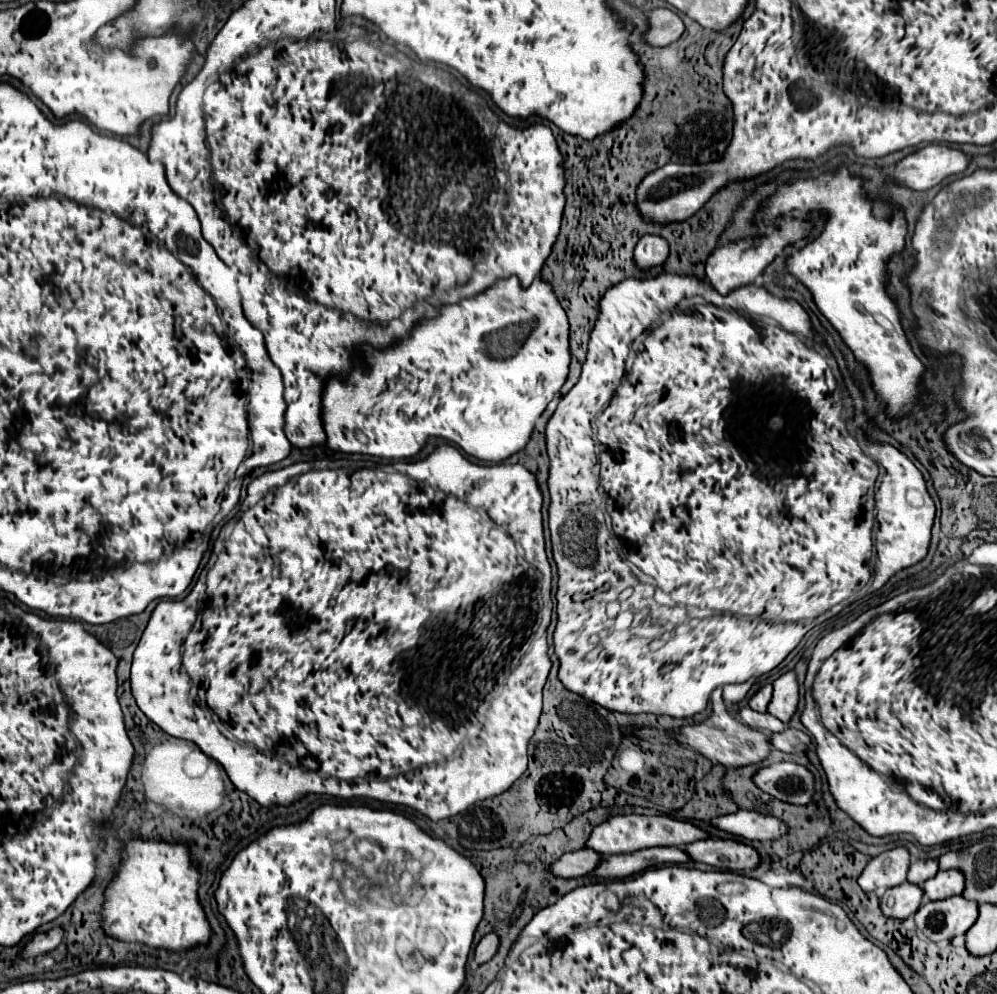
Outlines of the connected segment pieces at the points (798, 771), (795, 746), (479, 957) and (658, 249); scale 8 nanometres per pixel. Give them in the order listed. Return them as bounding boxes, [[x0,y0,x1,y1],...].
[[752,762,814,804],[770,726,810,752],[474,932,498,966],[634,236,668,270]]

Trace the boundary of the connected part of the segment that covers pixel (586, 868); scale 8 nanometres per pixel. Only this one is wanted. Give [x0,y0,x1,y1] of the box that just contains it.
[550,850,604,878]

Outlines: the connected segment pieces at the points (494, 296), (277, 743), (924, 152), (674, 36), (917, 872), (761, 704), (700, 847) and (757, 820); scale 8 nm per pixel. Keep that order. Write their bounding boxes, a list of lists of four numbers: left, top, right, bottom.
[[322,278,570,462],[130,444,552,822],[894,144,970,190],[644,8,684,46],[906,860,938,886],[748,684,772,712],[684,840,758,872],[710,810,788,842]]

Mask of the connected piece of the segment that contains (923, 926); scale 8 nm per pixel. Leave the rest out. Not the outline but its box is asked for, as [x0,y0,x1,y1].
[914,896,978,942]

